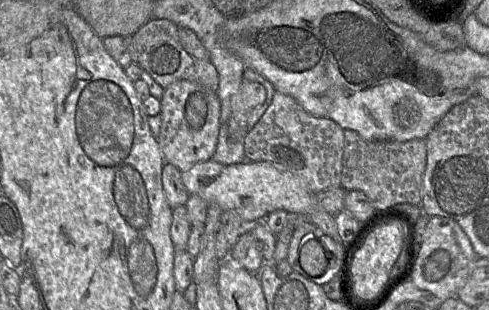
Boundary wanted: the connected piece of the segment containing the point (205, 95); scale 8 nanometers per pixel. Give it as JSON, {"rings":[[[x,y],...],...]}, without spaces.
{"rings":[[[178,80],[164,90],[160,102],[162,121],[158,144],[164,160],[183,172],[199,162],[212,159],[216,150],[221,125],[221,104],[217,93],[197,82]]]}

